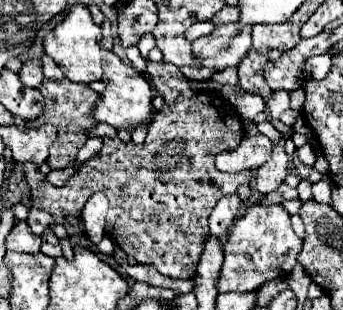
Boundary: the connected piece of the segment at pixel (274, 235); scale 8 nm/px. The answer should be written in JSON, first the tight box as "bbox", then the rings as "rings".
{"bbox":[216,205,302,293],"rings":[[[252,205],[234,223],[226,245],[224,245],[224,265],[216,281],[220,293],[228,291],[256,291],[266,281],[290,275],[296,265],[302,241],[296,237],[290,225],[290,215],[282,205]]]}

